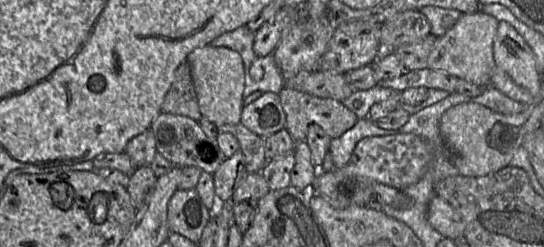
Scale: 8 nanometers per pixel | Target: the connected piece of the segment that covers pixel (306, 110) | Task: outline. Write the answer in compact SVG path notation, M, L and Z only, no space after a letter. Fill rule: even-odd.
M284 87L278 93L286 115L285 129L296 142L304 142L311 124L320 126L331 139L338 138L351 129L359 120L357 115L341 101L331 98L319 98L305 92Z

